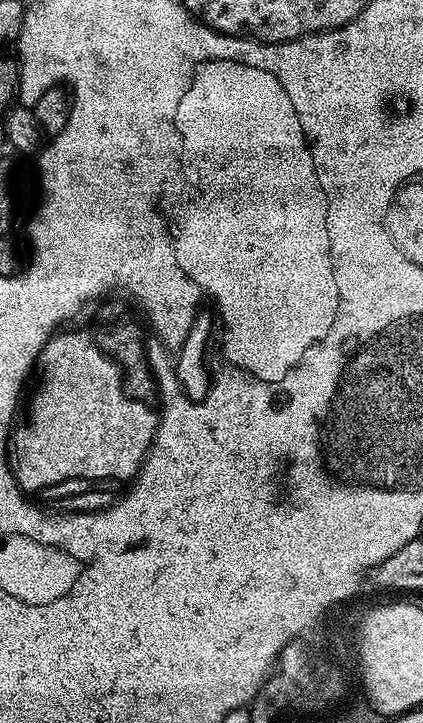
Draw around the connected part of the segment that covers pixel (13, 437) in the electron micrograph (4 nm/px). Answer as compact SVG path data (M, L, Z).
M78 330L78 342L74 338L74 342L64 342L62 338L56 337L56 348L62 346L62 350L66 350L68 354L60 354L60 358L54 358L54 346L44 346L44 349L40 352L40 358L38 361L38 372L40 368L40 393L36 396L36 401L32 404L32 417L29 418L28 424L13 427L10 433L10 443L6 453L6 459L9 468L12 470L12 476L16 480L16 485L20 487L21 492L25 494L32 494L31 492L43 493L45 490L52 488L58 482L66 482L67 480L83 480L85 482L91 482L91 480L128 480L139 476L140 469L144 466L144 460L148 456L149 450L151 450L153 443L156 439L156 429L158 427L157 413L152 413L153 410L149 405L143 404L141 400L133 400L128 395L128 391L124 388L124 373L120 371L120 367L115 364L112 367L112 402L100 402L100 386L94 386L94 346L96 344L95 339L90 342L80 342L89 336L89 333L84 330Z

